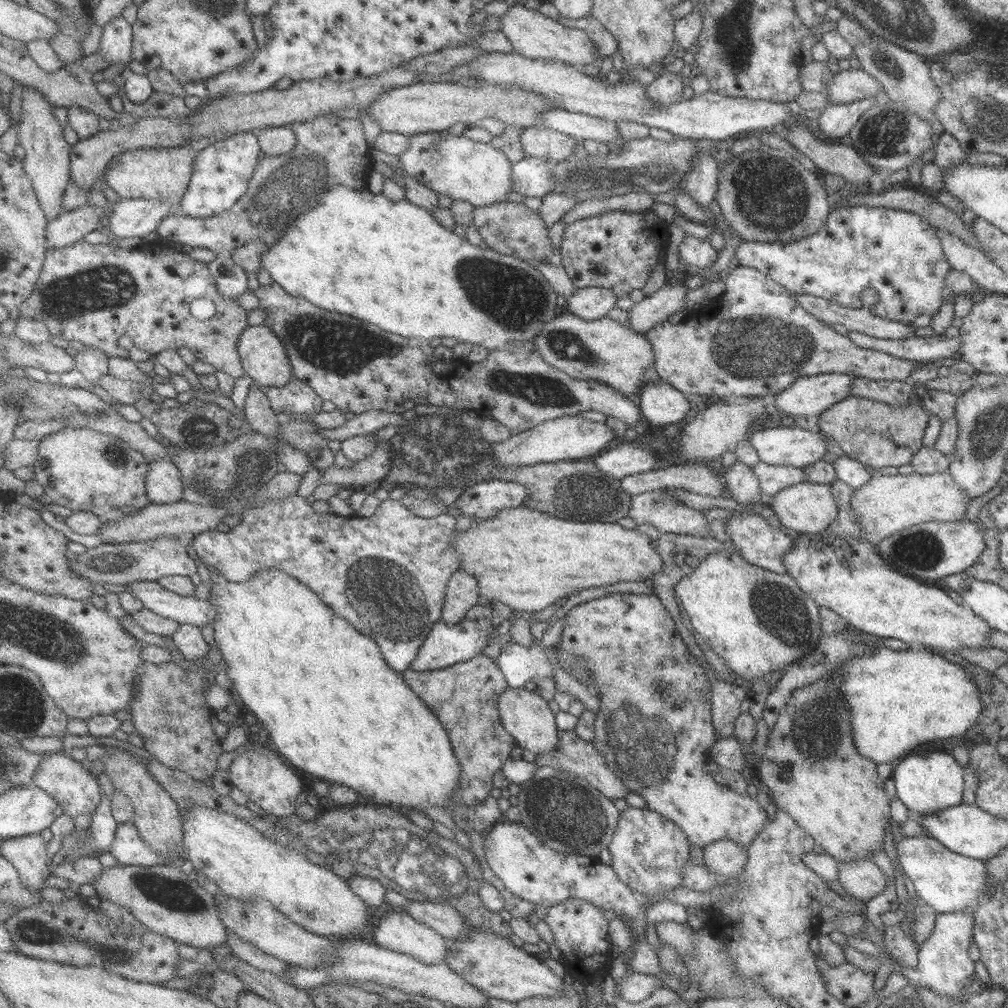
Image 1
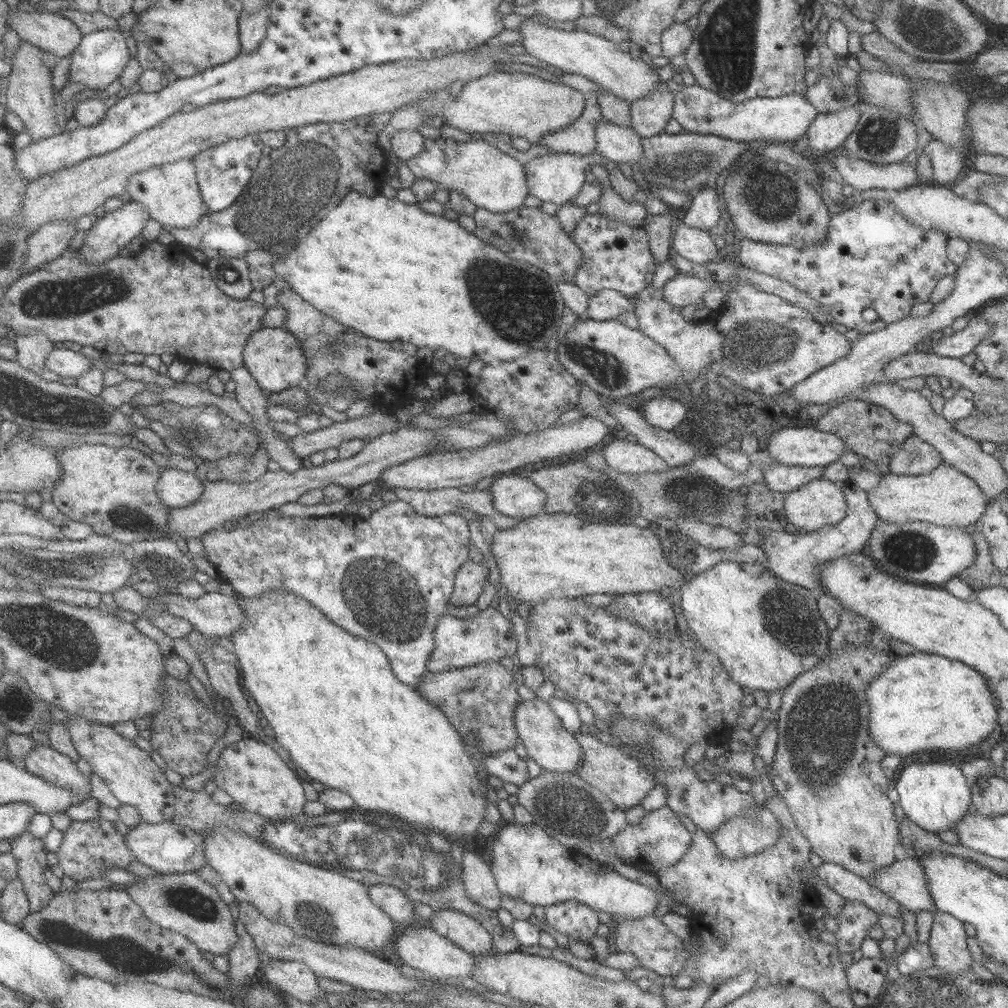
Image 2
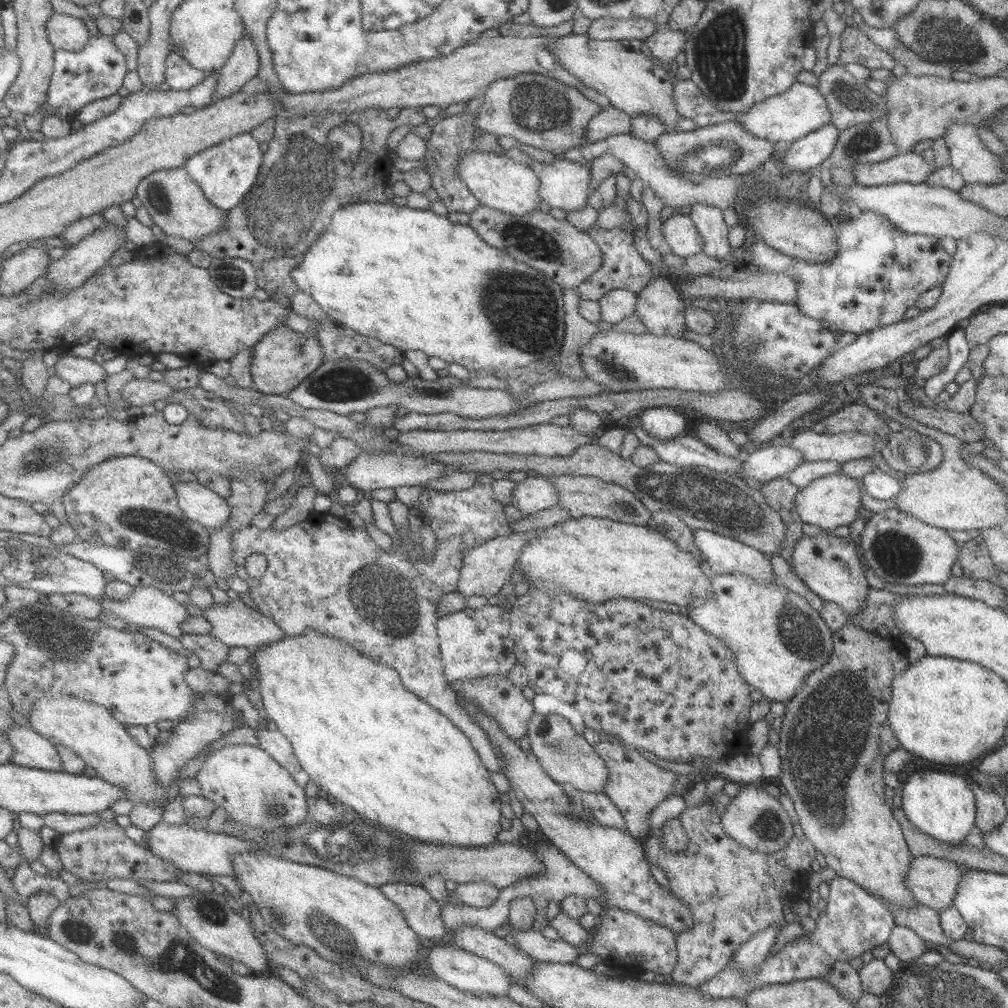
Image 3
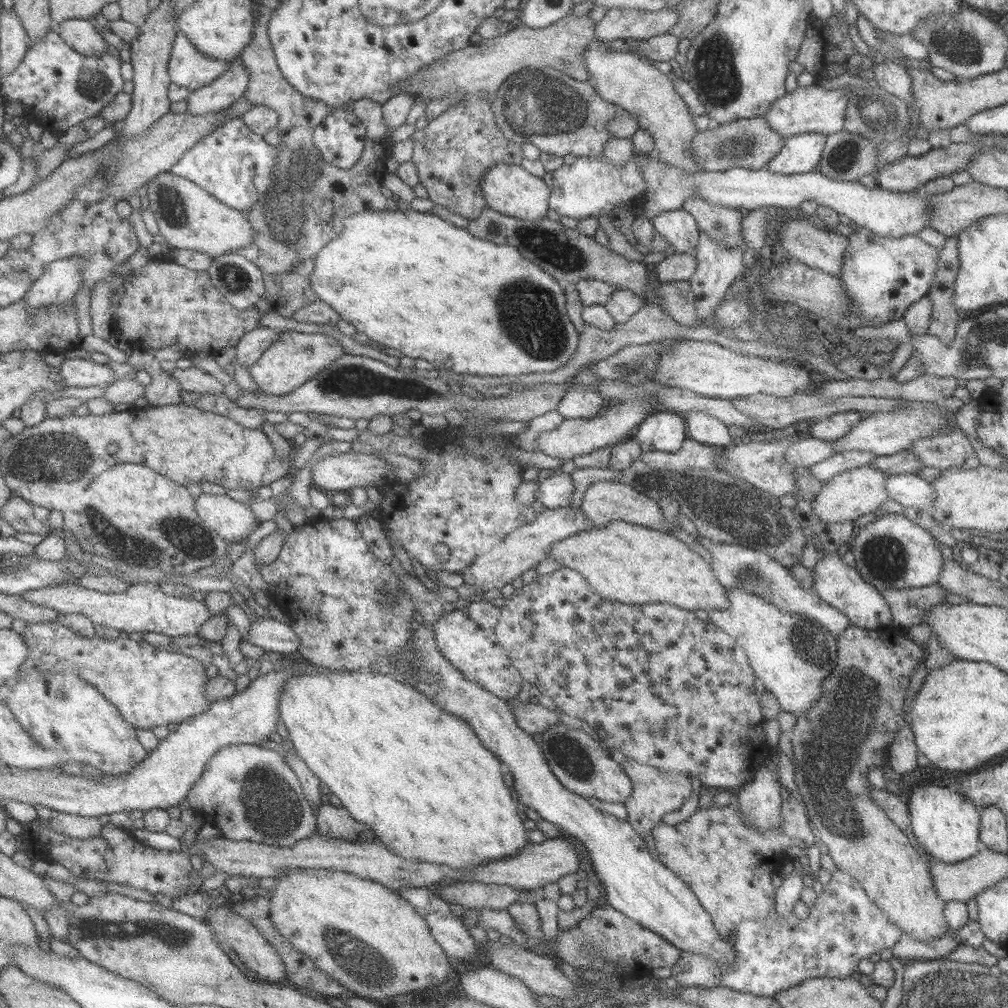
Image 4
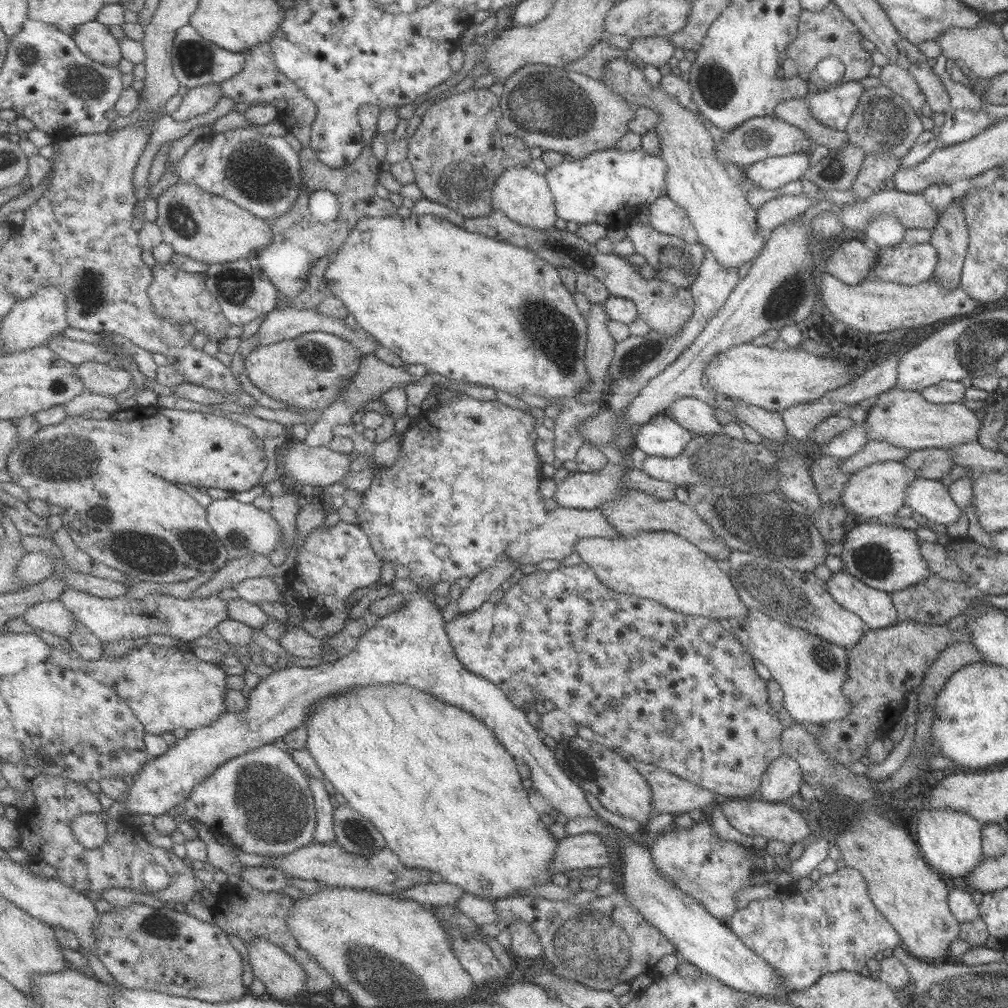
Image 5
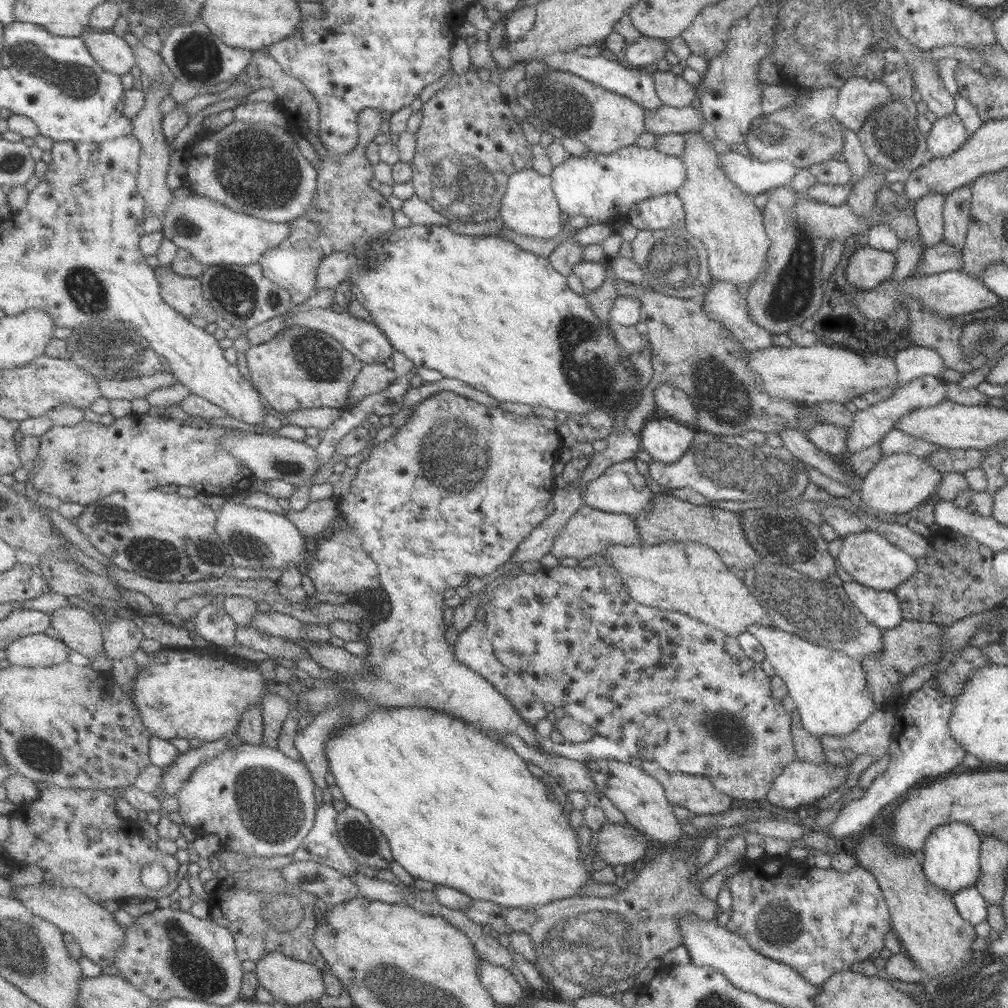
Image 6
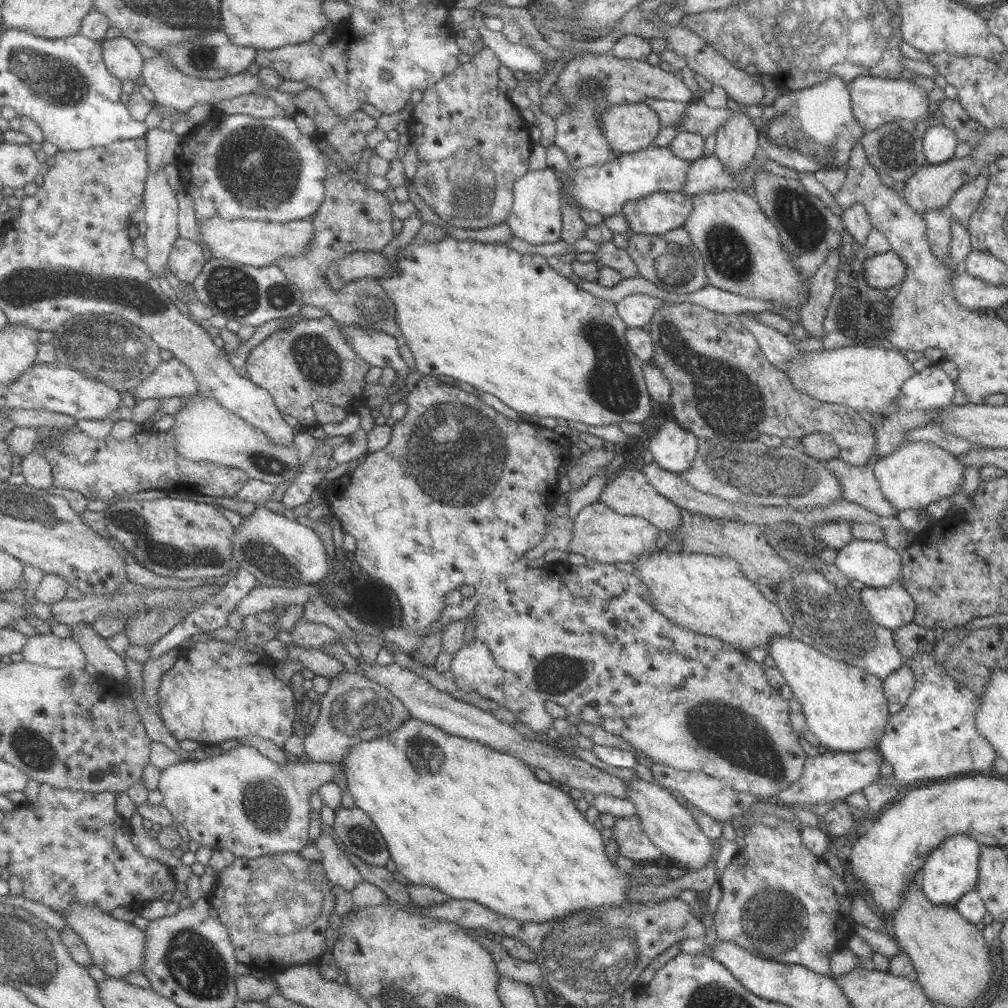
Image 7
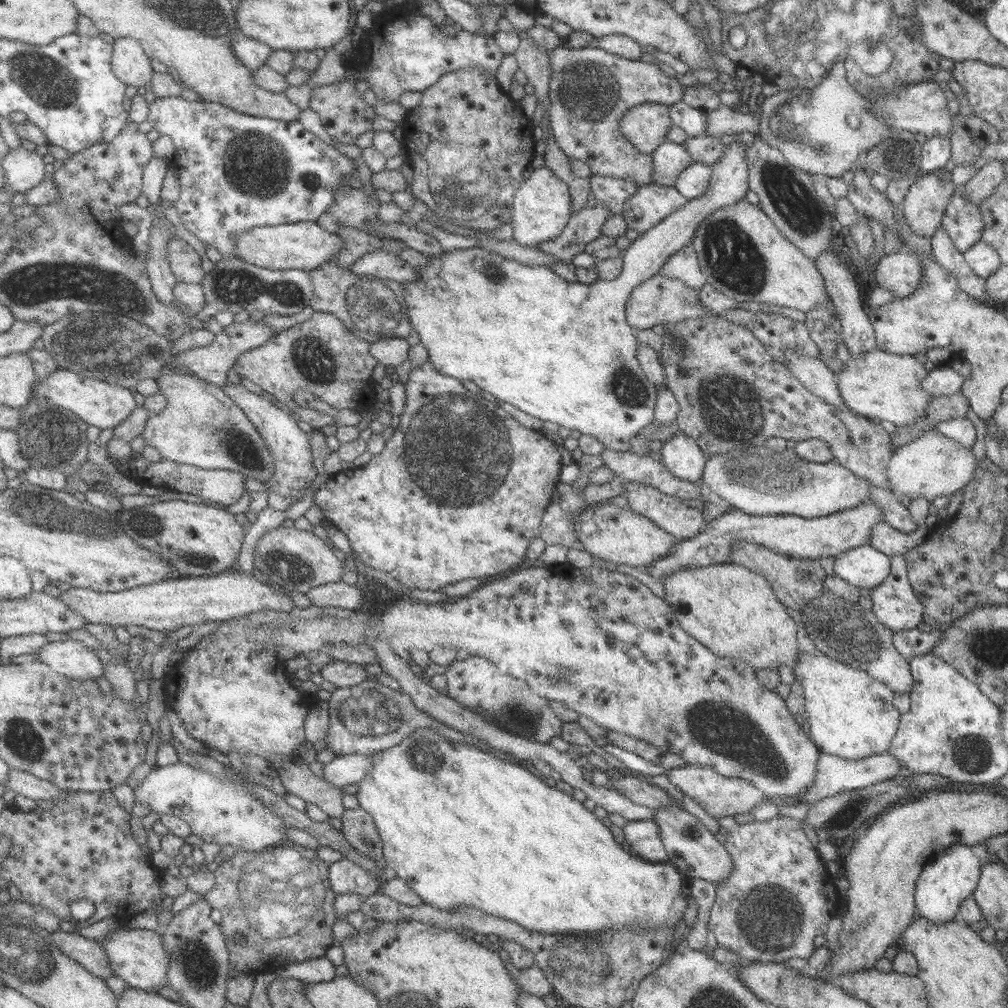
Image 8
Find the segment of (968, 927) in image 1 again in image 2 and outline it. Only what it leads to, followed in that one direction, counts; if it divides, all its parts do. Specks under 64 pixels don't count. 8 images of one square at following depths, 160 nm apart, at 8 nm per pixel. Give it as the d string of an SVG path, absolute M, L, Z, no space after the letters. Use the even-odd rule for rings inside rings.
M933 912L933 920L926 944L931 951L933 967L945 975L957 976L971 972L973 960L965 945L962 922L950 914Z

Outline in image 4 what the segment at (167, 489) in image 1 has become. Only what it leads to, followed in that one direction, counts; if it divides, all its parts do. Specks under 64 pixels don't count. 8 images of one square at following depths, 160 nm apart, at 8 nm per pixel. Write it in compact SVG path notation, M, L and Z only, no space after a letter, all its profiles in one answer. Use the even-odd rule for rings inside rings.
M202 492L197 497L195 509L205 524L228 543L239 543L244 535L251 534L260 524L248 506L226 495Z

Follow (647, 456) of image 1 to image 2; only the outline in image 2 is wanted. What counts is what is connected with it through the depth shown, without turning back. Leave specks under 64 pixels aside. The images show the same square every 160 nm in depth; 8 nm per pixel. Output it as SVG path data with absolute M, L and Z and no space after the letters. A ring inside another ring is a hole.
M613 439L600 452L609 468L629 475L663 472L669 468L652 450L626 439Z

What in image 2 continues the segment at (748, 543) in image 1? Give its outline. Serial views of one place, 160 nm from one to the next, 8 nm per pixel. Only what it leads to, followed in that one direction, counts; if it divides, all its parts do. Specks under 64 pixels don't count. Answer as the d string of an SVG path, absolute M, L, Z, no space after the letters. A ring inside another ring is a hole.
M849 481L840 484L843 490L843 499L847 505L847 512L843 520L831 528L823 527L815 531L787 533L786 531L768 531L761 534L758 548L765 555L764 567L777 578L797 586L822 592L818 584L818 568L835 558L857 554L865 551L867 540L877 524L877 516L869 505L865 491L856 488Z

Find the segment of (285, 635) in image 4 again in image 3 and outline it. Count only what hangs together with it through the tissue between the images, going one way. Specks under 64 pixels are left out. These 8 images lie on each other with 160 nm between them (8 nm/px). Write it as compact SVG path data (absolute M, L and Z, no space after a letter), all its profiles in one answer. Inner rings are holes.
M240 600L215 603L202 611L202 616L213 623L211 635L230 647L242 646L254 650L285 636L271 619Z

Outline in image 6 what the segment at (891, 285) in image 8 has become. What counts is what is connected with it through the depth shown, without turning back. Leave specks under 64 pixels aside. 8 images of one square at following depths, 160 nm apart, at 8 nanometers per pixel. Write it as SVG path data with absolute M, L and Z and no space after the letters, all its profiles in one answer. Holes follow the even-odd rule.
M863 246L853 251L844 269L847 283L858 290L869 291L891 278L896 256L893 252Z

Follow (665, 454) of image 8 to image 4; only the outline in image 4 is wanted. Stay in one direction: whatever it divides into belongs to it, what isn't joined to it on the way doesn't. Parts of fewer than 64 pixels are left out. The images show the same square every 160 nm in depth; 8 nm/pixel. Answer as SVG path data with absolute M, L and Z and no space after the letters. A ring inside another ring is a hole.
M673 411L651 412L633 431L642 452L648 450L676 453L686 439L683 414Z

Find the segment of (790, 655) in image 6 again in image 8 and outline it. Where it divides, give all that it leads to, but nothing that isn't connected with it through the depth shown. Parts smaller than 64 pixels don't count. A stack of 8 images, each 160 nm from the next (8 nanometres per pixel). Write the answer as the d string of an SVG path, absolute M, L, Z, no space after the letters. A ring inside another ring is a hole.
M799 651L792 673L803 689L804 711L807 714L810 739L821 753L855 761L883 754L887 750L887 745L895 734L900 713L891 703L894 692L886 684L871 678L866 672L841 664L819 652L811 655Z

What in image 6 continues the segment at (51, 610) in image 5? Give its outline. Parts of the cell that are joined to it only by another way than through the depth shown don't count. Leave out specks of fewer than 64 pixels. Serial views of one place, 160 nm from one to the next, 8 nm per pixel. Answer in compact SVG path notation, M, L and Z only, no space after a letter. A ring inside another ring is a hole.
M83 604L67 605L53 612L52 627L71 649L87 658L106 653L101 623Z

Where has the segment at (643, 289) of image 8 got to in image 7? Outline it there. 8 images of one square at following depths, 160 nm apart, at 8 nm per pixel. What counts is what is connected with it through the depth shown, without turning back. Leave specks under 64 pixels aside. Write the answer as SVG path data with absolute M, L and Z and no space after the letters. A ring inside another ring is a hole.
M633 294L623 297L615 305L617 314L626 328L641 328L650 321L653 311L663 303L665 301L658 297Z

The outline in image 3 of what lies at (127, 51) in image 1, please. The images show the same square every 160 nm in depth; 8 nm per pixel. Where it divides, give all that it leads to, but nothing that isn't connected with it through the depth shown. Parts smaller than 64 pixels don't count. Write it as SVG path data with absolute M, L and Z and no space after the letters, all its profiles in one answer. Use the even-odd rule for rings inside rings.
M102 34L93 36L81 52L55 52L55 71L51 77L47 106L57 108L55 114L70 123L86 104L123 93L123 80L126 80L127 74L127 58L112 38Z

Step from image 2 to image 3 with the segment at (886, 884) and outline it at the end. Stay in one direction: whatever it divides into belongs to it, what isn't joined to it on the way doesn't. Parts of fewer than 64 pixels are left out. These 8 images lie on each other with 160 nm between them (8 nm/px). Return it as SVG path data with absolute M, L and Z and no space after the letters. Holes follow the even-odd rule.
M934 856L912 857L909 868L904 876L905 888L910 890L910 895L915 899L916 904L932 908L939 912L952 905L952 898L956 891L958 878L967 870L965 864L935 858Z

